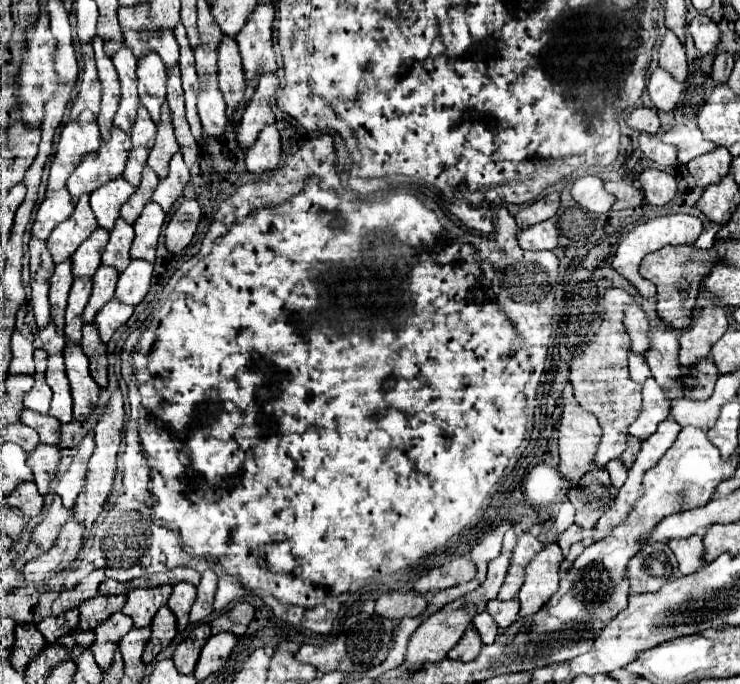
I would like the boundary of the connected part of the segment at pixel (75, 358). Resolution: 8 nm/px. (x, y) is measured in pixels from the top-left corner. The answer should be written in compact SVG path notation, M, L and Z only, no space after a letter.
M67 343L65 347L65 367L71 383L73 395L73 415L83 421L97 403L99 385L89 373L89 361L77 343Z

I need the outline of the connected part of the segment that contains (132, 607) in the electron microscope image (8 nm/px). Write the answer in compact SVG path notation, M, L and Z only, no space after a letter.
M171 585L153 587L153 589L135 589L127 595L127 601L121 611L129 615L137 627L149 625L157 609L167 603L171 589L173 589Z

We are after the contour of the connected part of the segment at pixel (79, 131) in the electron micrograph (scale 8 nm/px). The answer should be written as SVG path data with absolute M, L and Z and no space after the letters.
M83 111L77 119L69 121L61 131L57 153L51 161L47 189L65 187L67 175L73 171L73 167L77 167L81 155L87 155L89 151L97 151L99 143L101 143L101 135L93 113Z

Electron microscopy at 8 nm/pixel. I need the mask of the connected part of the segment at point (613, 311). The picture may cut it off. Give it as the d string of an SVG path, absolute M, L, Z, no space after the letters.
M623 289L607 291L603 323L599 325L599 331L593 335L593 339L573 357L571 371L569 371L569 381L573 383L577 401L597 417L603 429L601 443L597 447L595 461L593 461L597 469L605 467L611 459L617 459L625 451L627 427L641 413L641 385L633 383L629 375L617 377L617 363L627 363L627 349L631 349L629 335L621 327L621 311L623 311L623 305L629 301L633 301L633 297L627 295Z

